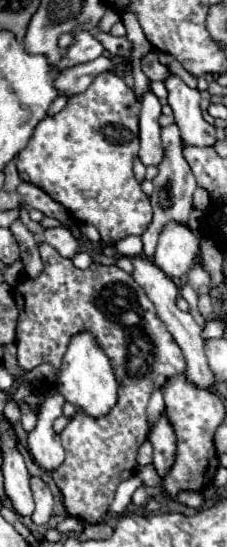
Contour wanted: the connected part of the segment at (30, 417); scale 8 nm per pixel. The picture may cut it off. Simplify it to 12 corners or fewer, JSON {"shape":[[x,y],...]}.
{"shape":[[22,403],[22,423],[24,431],[36,427],[36,413],[30,411],[28,403]]}

